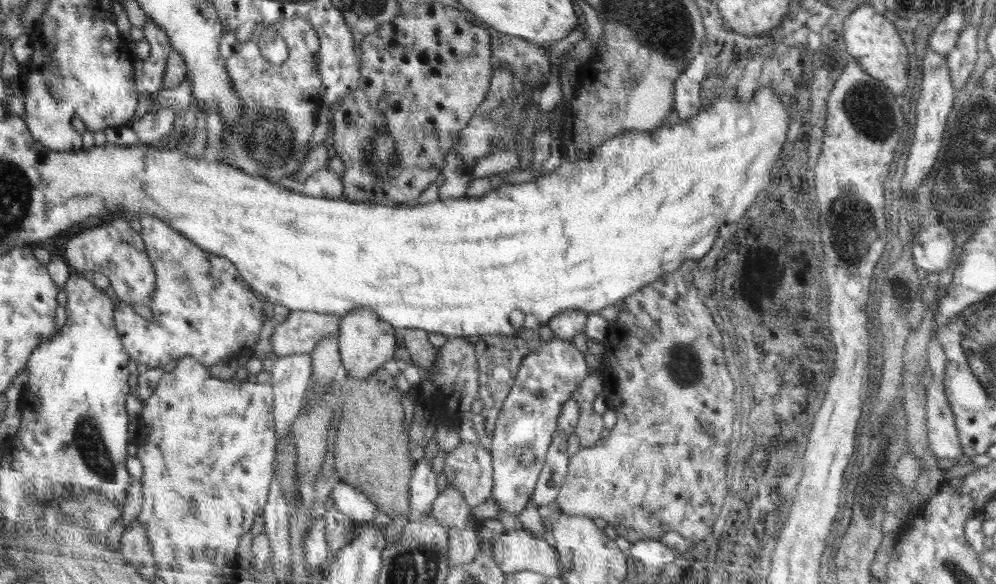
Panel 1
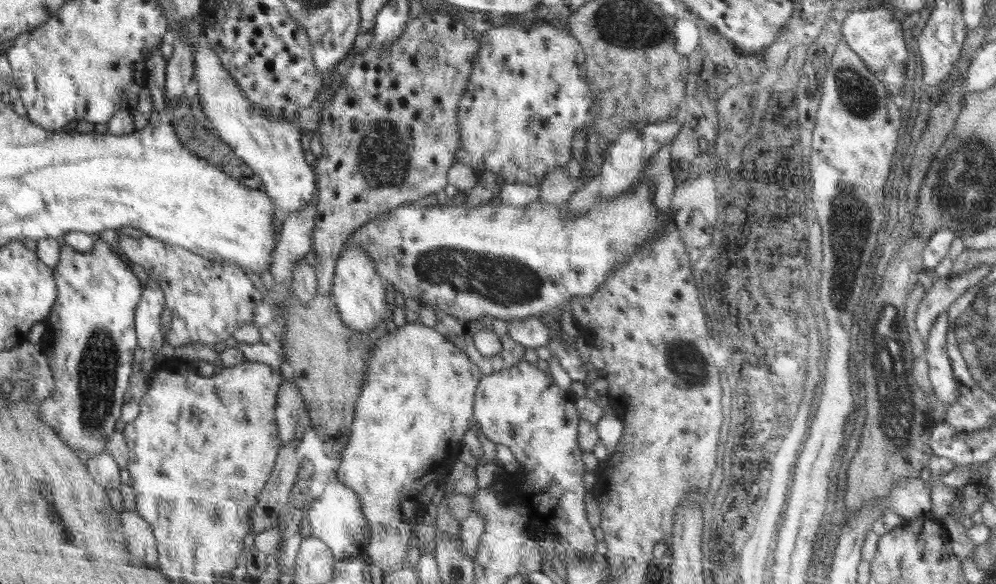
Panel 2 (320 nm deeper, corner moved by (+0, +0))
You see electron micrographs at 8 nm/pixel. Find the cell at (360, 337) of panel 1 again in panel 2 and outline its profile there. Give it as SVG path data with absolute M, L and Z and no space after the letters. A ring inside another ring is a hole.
M348 246L341 251L335 264L334 274L332 298L342 322L366 336L366 333L382 321L382 310L387 304L382 279L377 273L374 261L366 254L366 250L360 250L356 246Z

